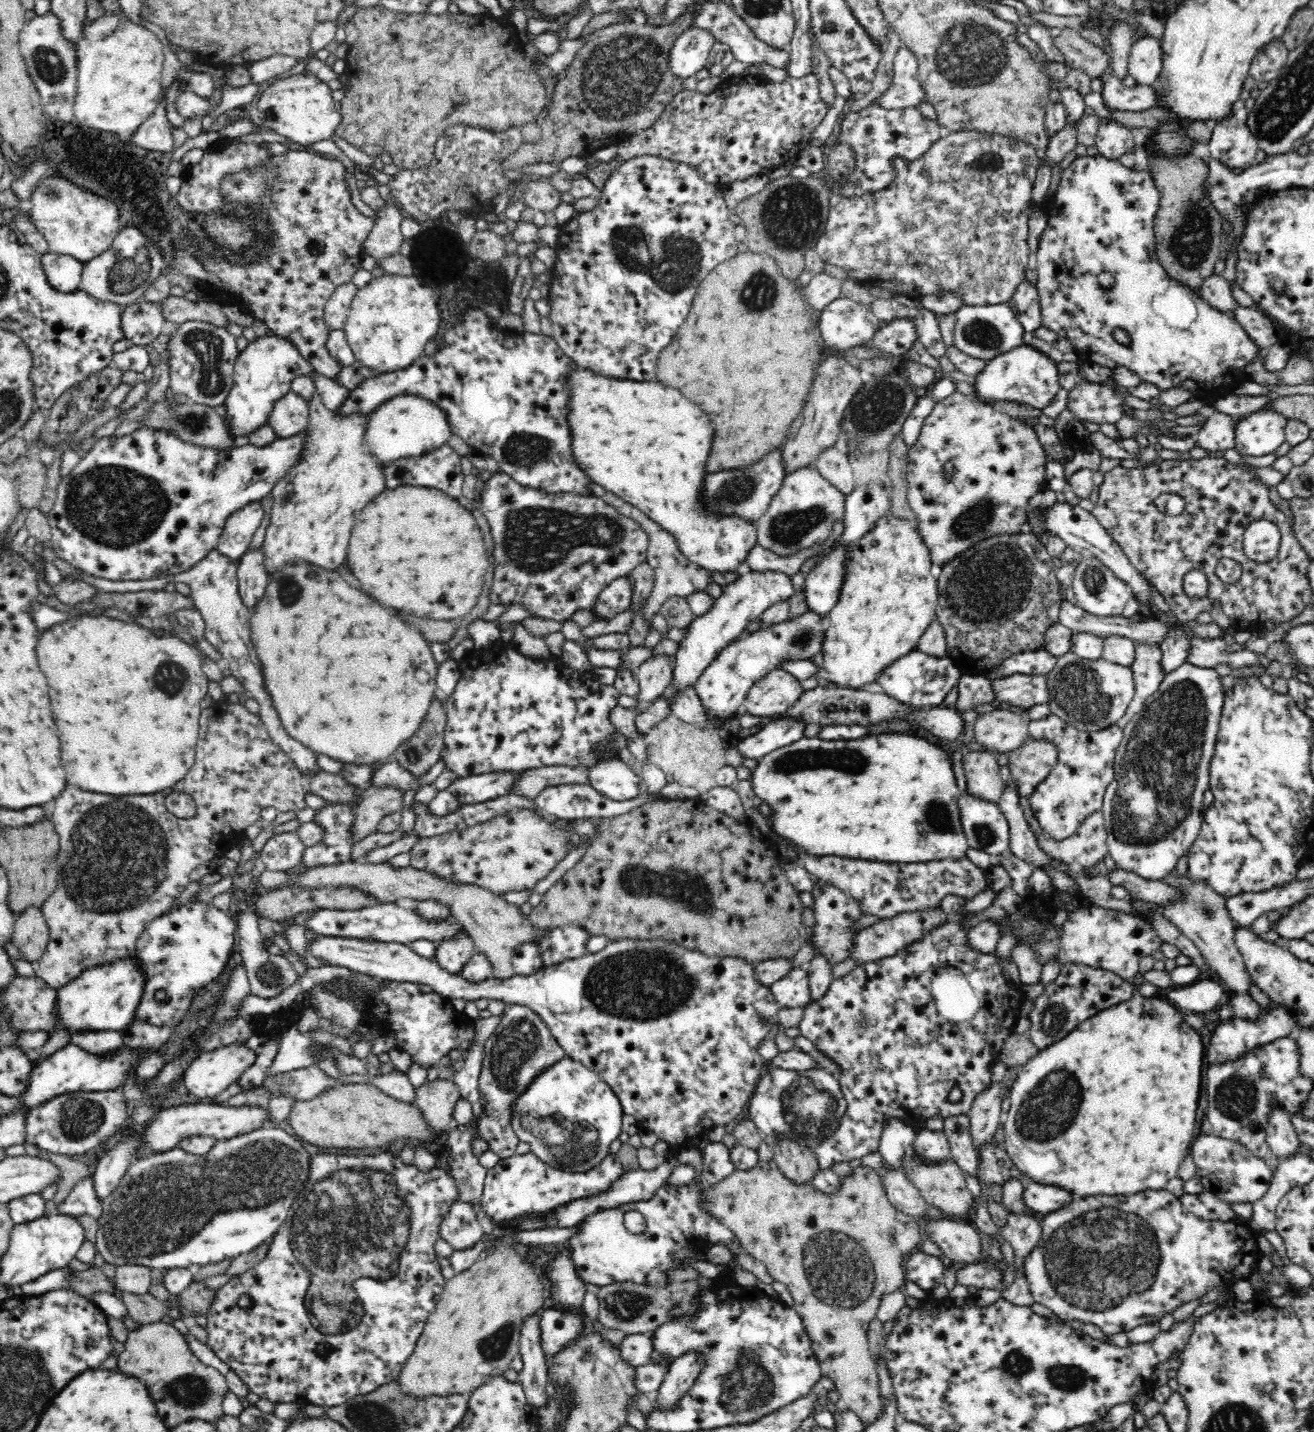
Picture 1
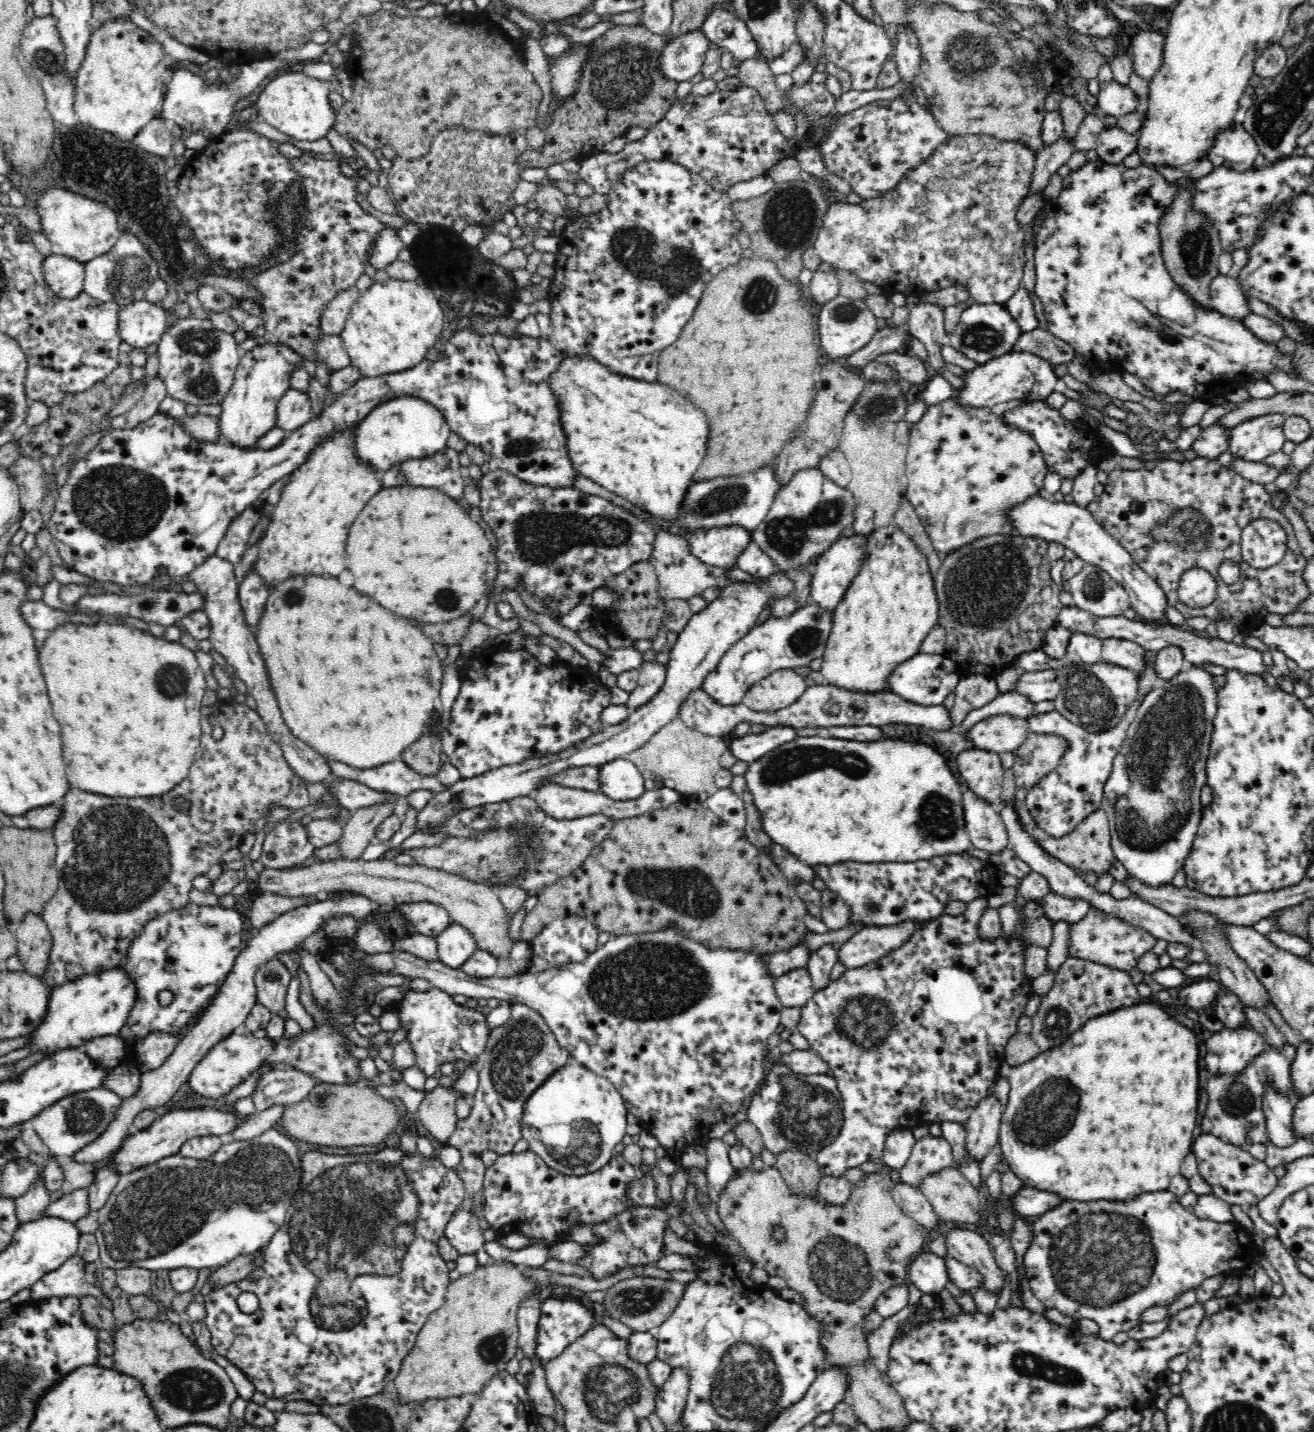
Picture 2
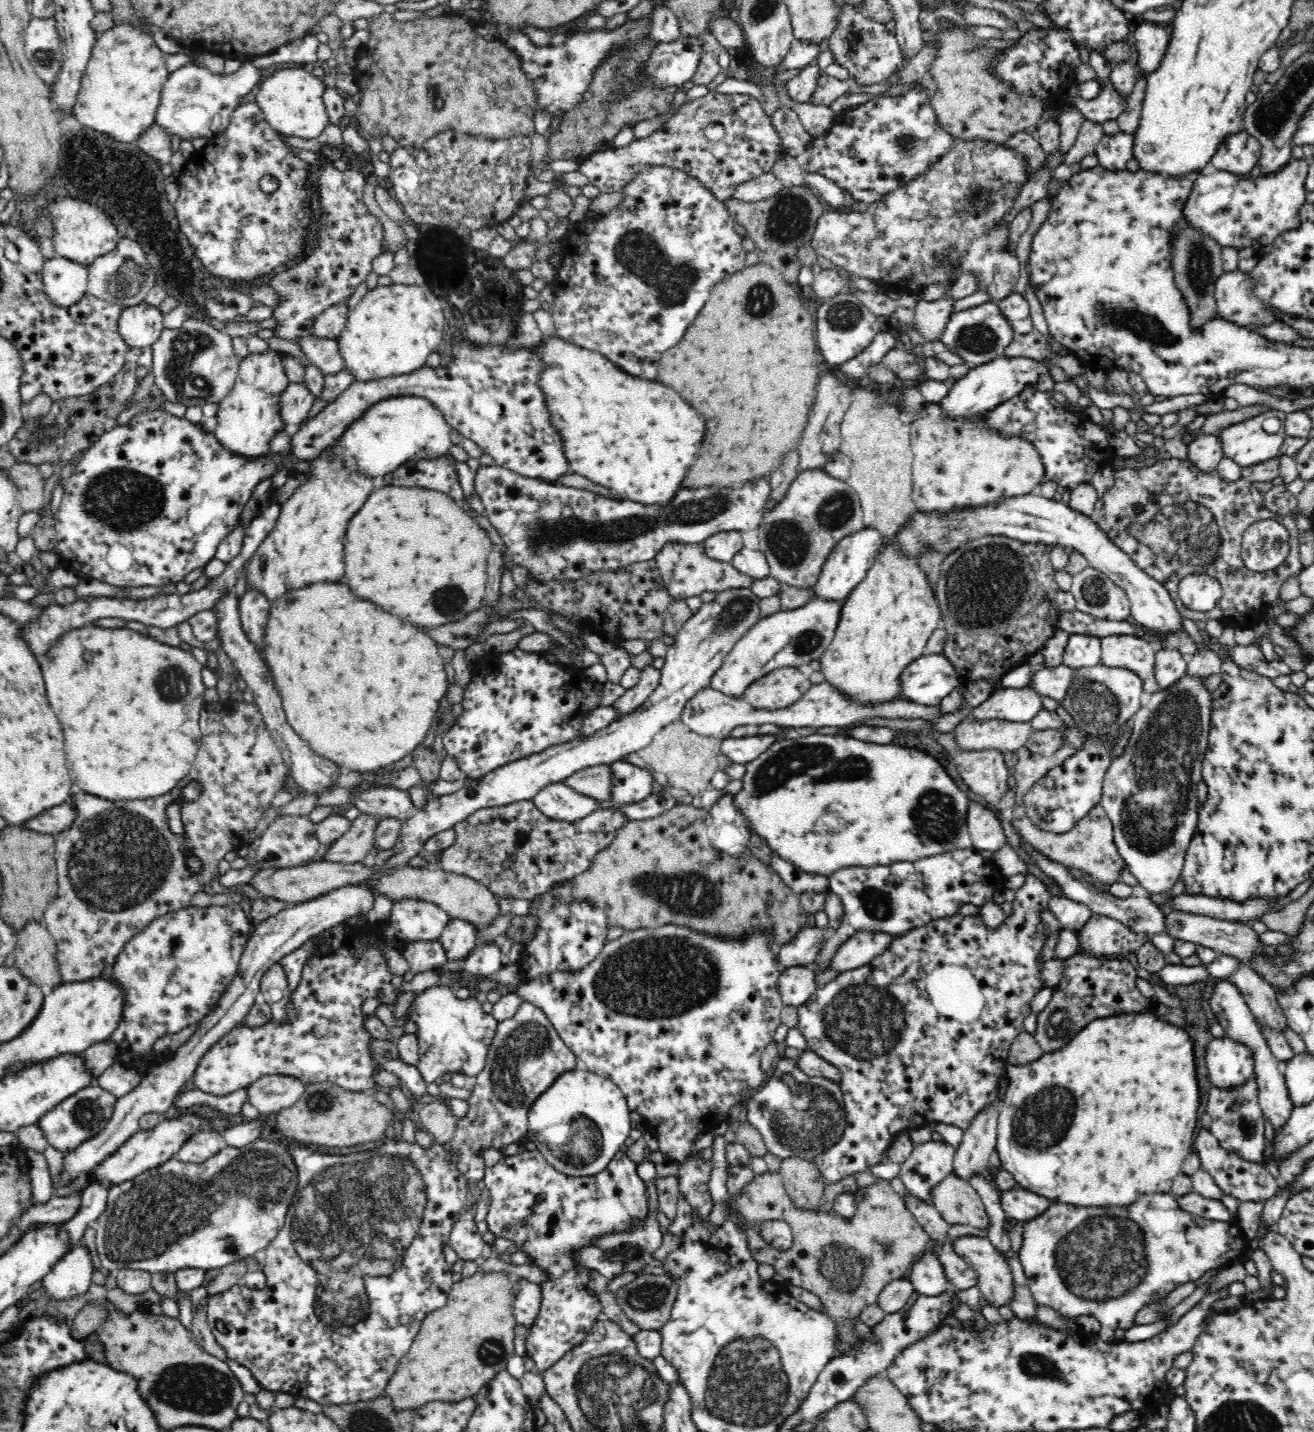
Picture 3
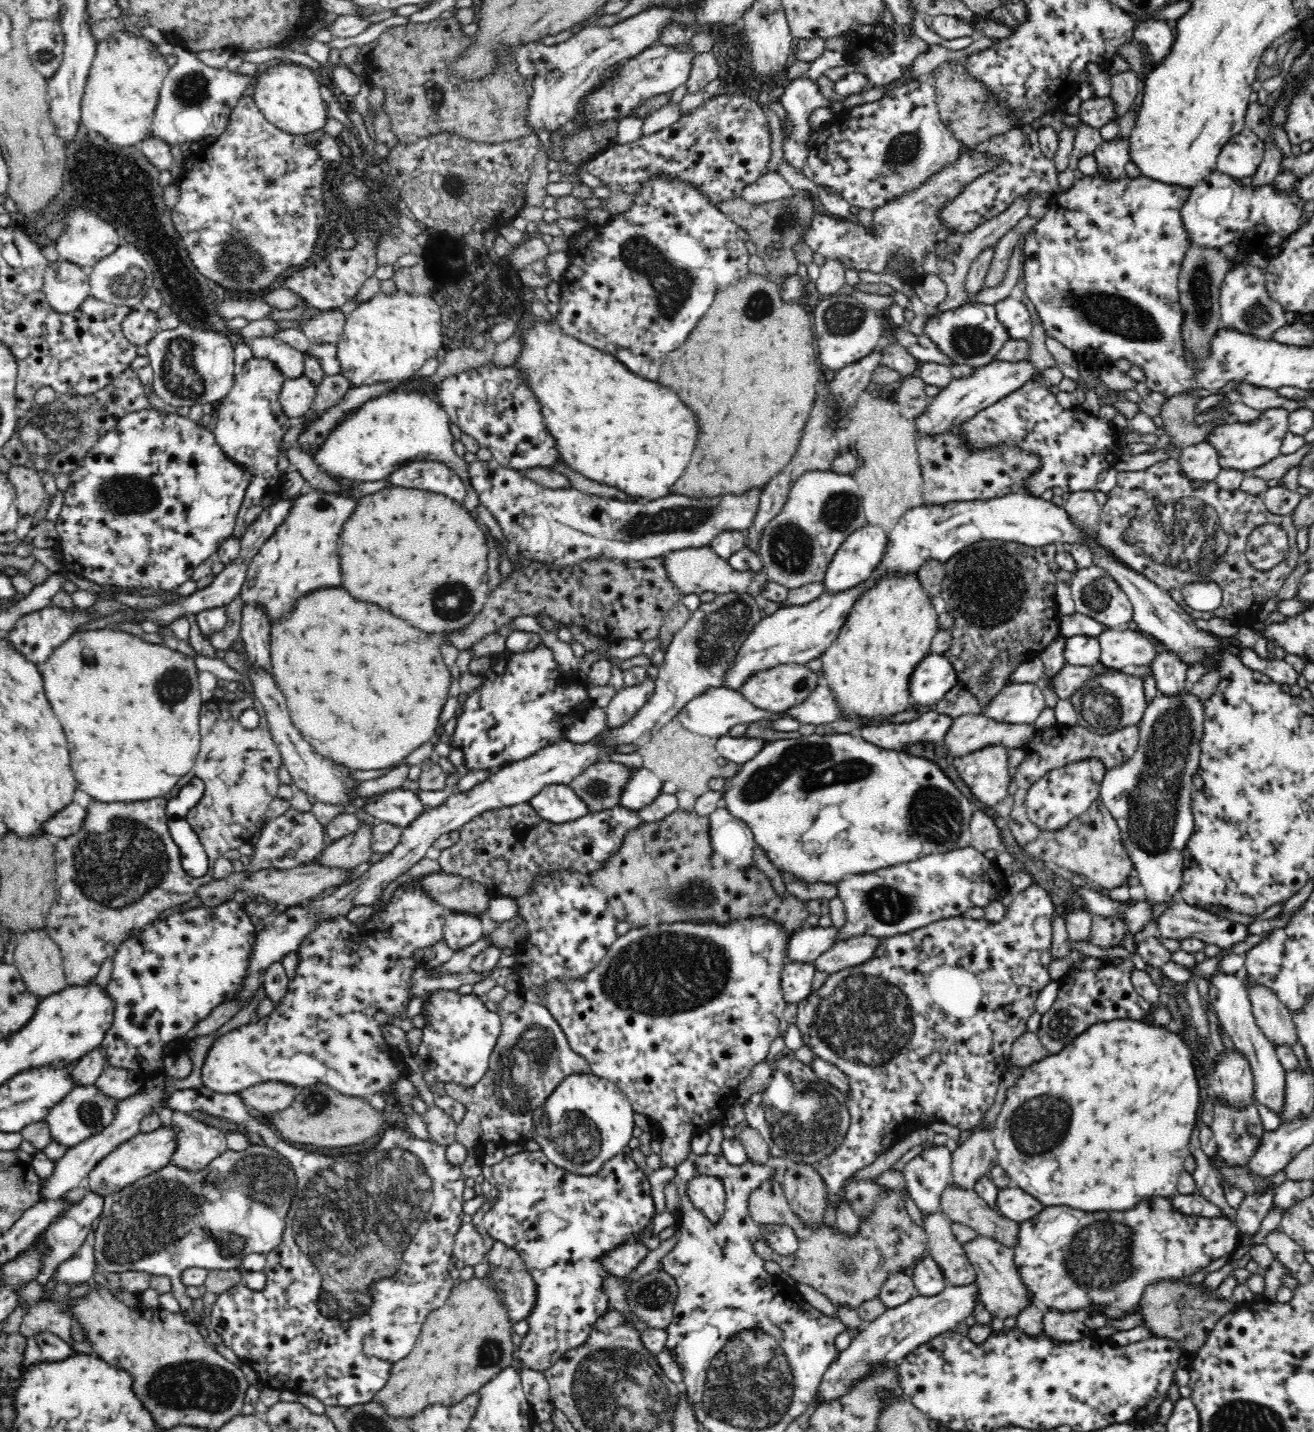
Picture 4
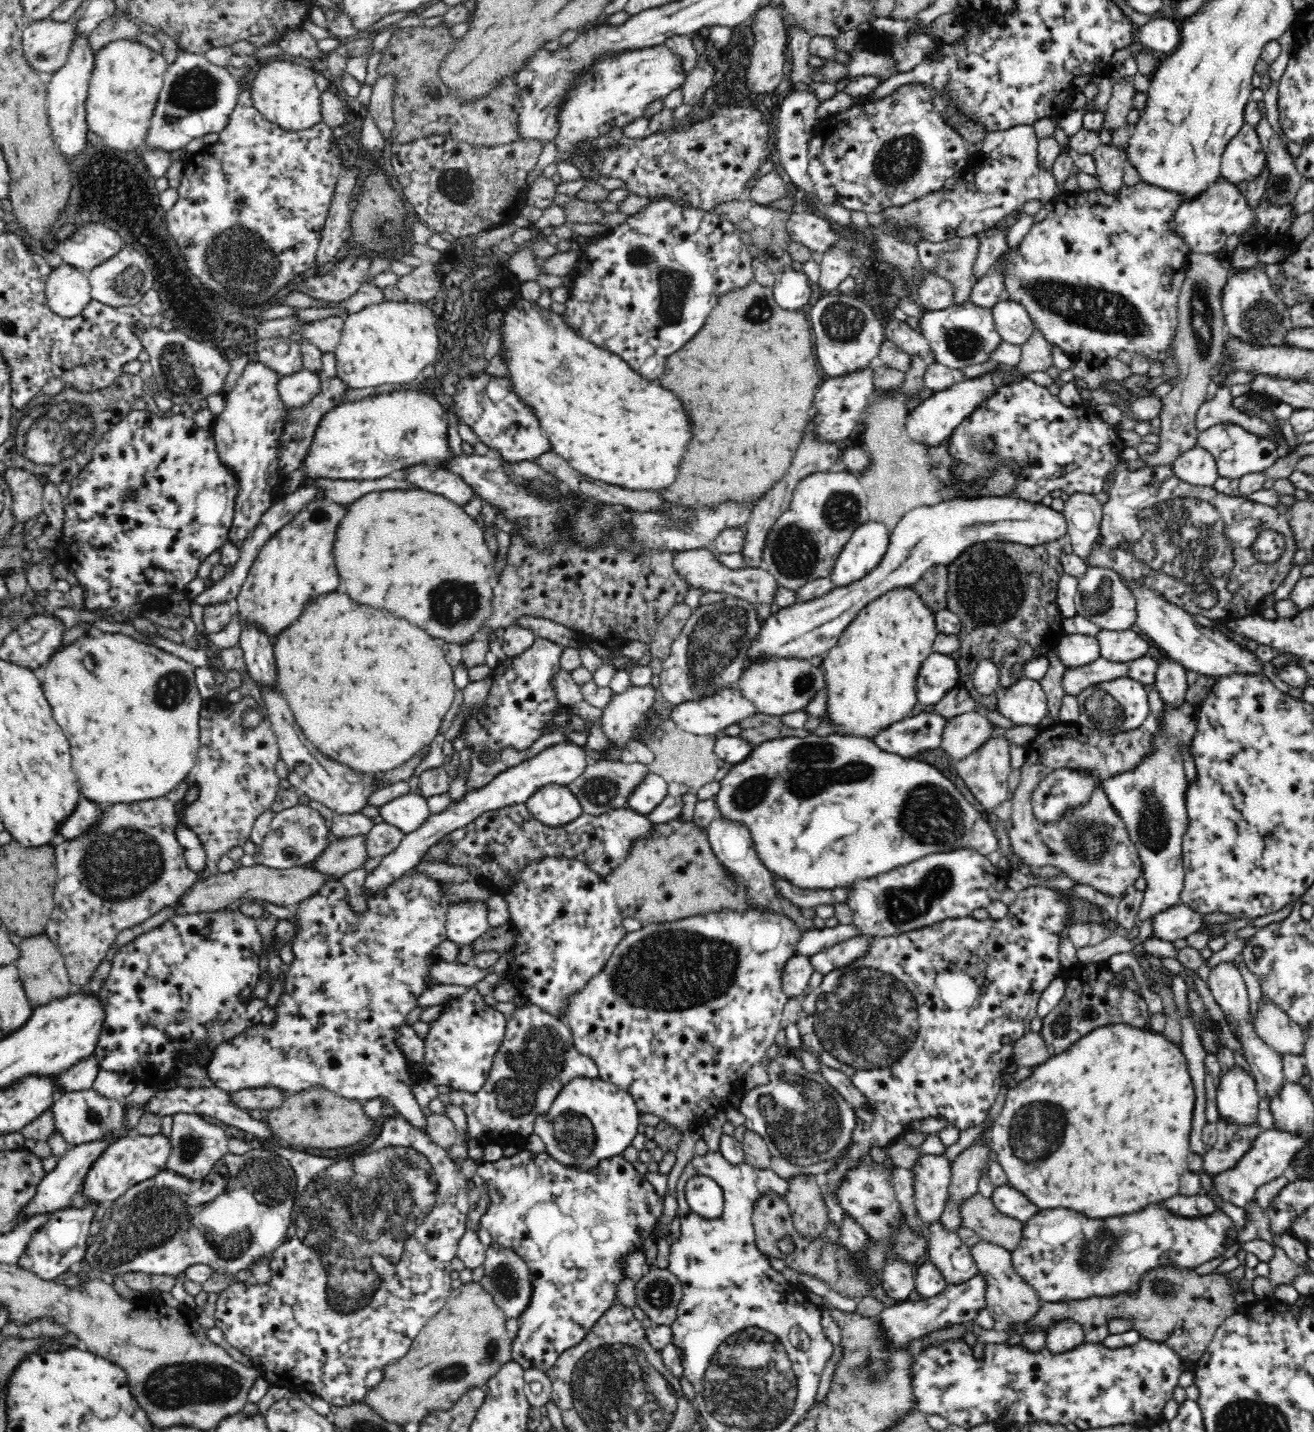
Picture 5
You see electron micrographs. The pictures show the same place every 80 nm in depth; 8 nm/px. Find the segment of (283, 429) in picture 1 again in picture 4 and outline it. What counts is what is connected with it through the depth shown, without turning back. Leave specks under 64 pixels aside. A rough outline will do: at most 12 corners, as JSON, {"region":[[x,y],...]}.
{"region":[[304,375],[284,381],[285,416],[298,421],[312,409],[317,388]]}

